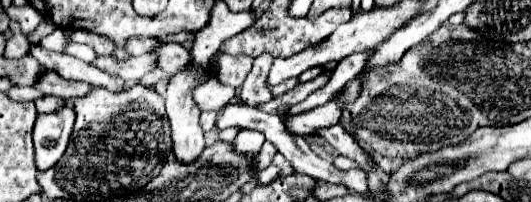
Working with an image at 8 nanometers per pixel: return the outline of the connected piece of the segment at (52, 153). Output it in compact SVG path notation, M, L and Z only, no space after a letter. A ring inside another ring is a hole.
M65 105L55 113L37 117L33 143L35 143L35 165L39 171L47 171L61 159L61 155L67 149L73 123L75 113L71 105Z

